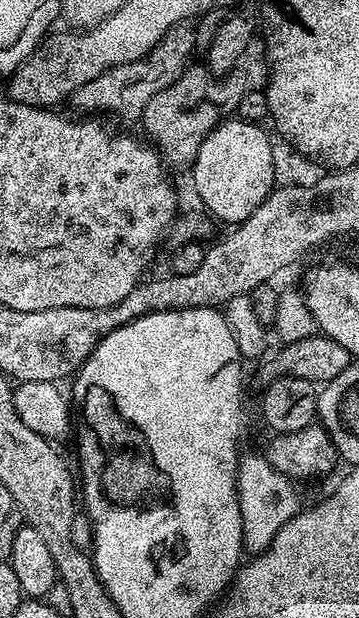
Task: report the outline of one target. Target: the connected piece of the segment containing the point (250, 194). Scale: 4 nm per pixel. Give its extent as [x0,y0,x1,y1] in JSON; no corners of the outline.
[192,116,277,224]

